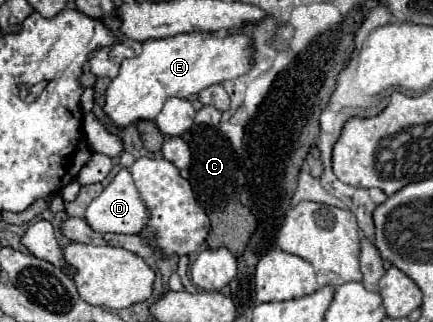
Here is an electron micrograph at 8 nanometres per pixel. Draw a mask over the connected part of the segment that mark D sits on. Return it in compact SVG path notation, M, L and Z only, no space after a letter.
M123 168L119 174L105 186L105 190L87 206L85 210L85 222L95 232L117 232L117 234L139 234L141 228L145 228L147 220L145 204L141 204L141 198L137 194L137 188L133 184L133 178L129 176L129 170Z

